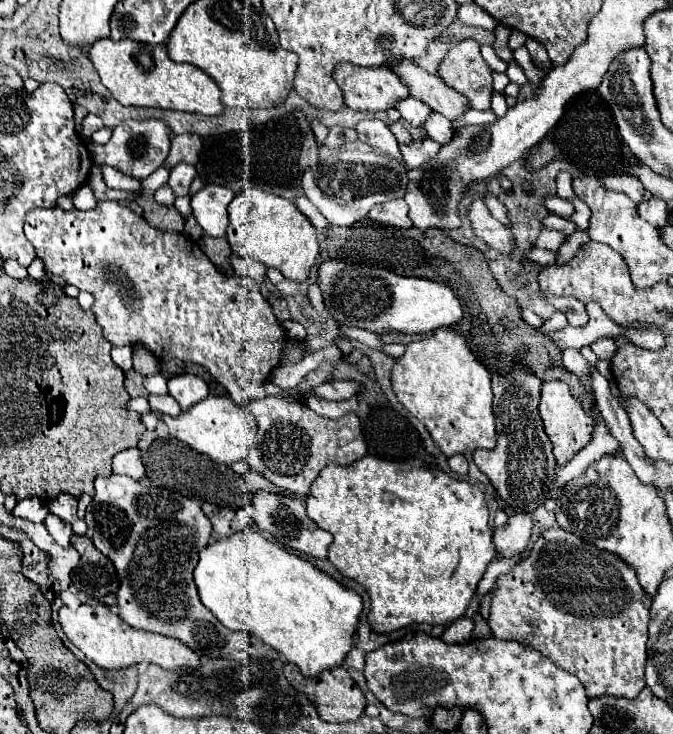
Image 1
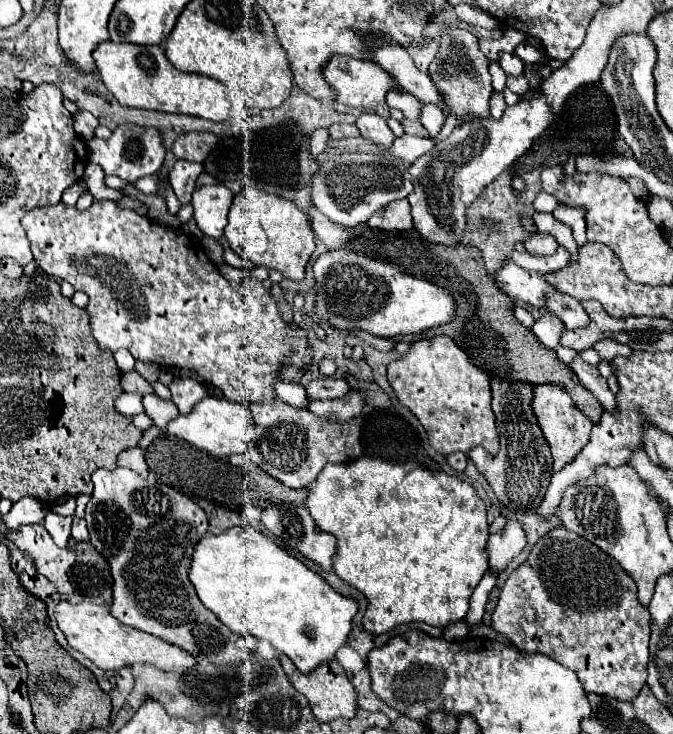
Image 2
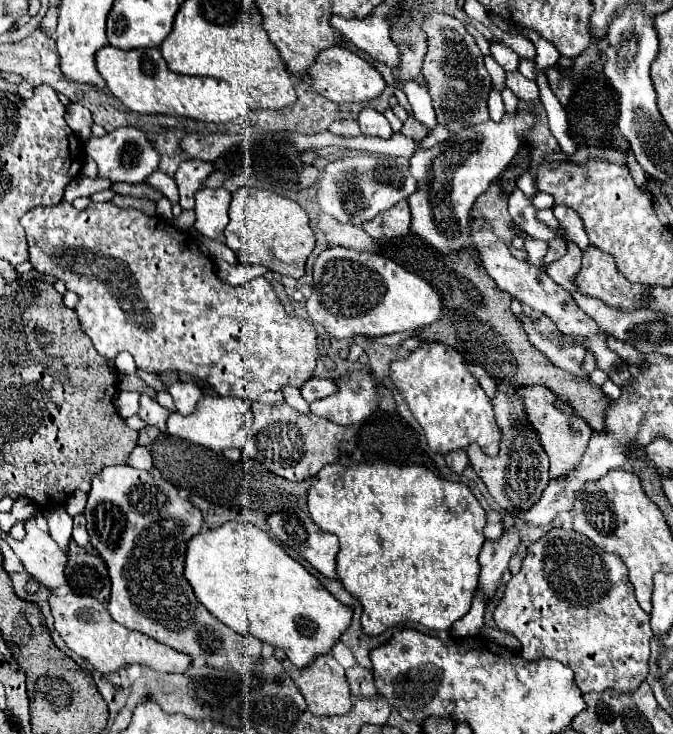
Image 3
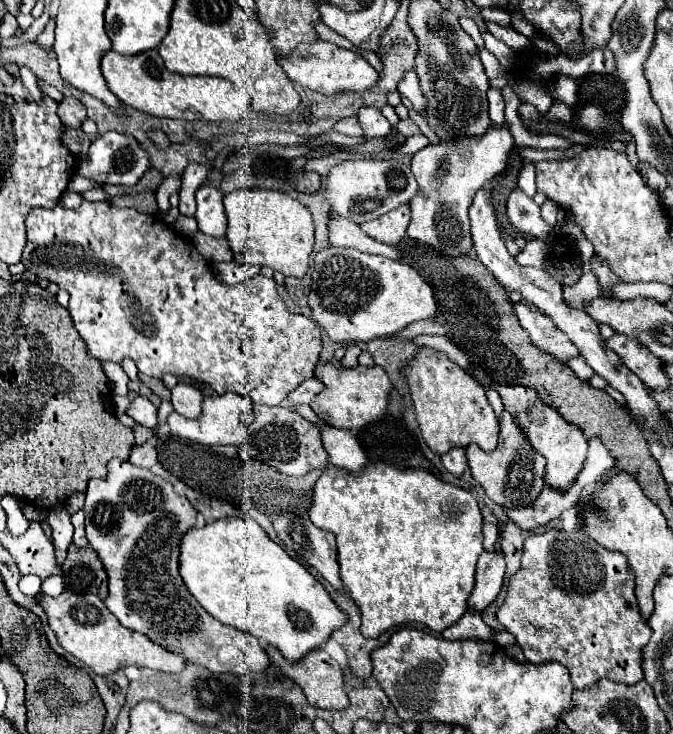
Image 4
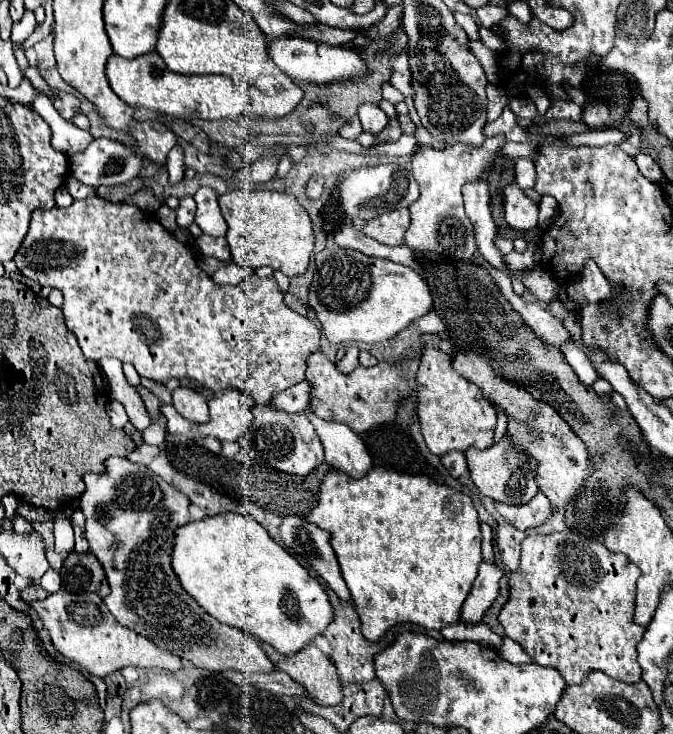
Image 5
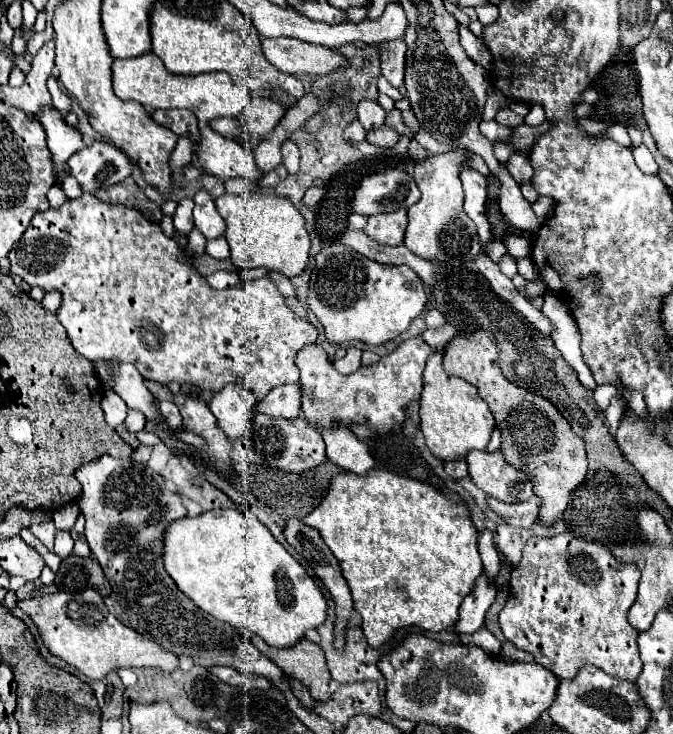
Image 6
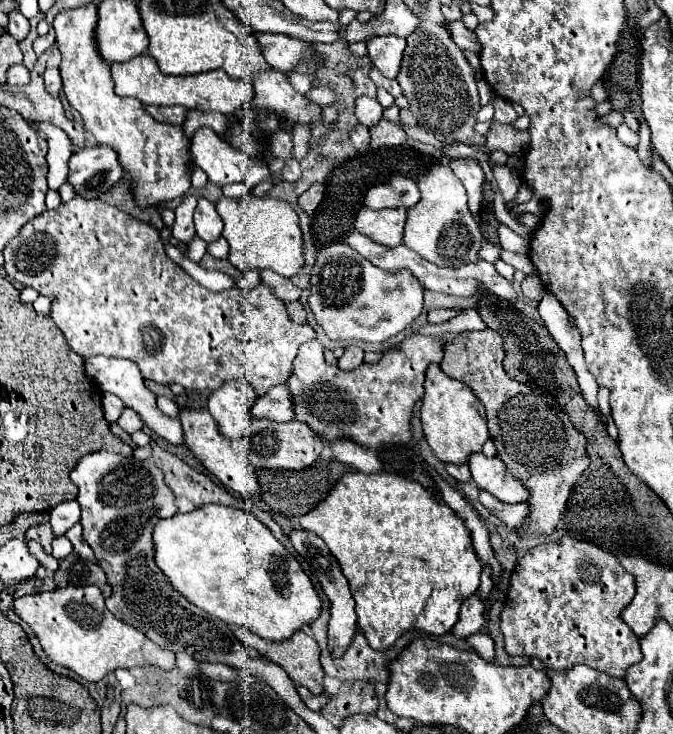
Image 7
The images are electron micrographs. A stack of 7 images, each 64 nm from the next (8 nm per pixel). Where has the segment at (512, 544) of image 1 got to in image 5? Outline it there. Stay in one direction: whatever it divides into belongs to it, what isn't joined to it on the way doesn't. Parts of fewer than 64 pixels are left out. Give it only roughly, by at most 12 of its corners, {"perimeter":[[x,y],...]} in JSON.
{"perimeter":[[482,560],[460,620],[482,620],[504,570]]}

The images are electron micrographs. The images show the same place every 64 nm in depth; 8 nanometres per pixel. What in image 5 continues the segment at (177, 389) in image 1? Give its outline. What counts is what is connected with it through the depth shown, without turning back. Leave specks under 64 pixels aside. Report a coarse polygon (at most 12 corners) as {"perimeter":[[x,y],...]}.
{"perimeter":[[178,386],[172,406],[190,422],[208,422],[206,398]]}

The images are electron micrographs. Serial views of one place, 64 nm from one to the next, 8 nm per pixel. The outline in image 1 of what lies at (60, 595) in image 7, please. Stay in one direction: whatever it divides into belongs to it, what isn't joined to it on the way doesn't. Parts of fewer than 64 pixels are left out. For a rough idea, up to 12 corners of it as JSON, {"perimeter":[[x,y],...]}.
{"perimeter":[[104,604],[62,606],[62,630],[104,670],[142,660],[198,668],[180,640],[132,628]]}

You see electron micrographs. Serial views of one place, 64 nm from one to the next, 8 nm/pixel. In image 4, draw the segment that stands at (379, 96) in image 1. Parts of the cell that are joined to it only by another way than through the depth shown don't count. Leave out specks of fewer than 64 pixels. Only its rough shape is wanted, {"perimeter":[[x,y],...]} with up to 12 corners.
{"perimeter":[[326,40],[278,60],[324,96],[364,94],[378,72]]}

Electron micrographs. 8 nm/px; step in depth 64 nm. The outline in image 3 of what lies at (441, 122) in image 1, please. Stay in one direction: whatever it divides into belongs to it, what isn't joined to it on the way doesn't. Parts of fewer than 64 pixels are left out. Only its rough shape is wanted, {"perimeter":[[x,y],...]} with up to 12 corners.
{"perimeter":[[404,82],[412,114],[428,130],[434,130],[436,110],[424,88]]}

